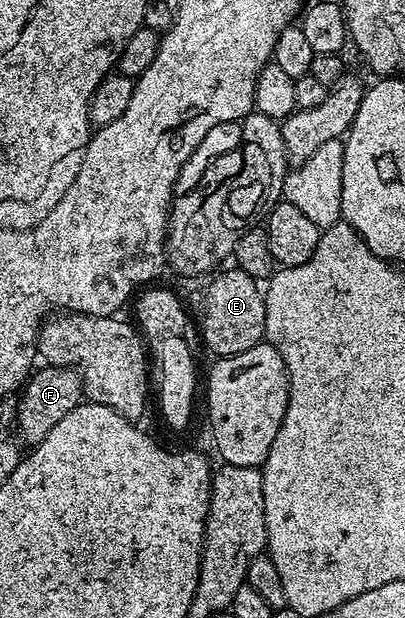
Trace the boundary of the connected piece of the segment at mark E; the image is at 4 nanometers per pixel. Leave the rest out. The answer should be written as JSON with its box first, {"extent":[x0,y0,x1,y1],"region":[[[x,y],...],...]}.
{"extent":[202,268,266,358],"region":[[[237,268],[225,270],[218,272],[223,274],[215,273],[209,279],[211,282],[206,290],[206,303],[202,306],[202,338],[206,341],[207,348],[218,358],[248,352],[248,348],[263,341],[266,333],[263,287],[252,276],[248,276],[248,272]]]}

